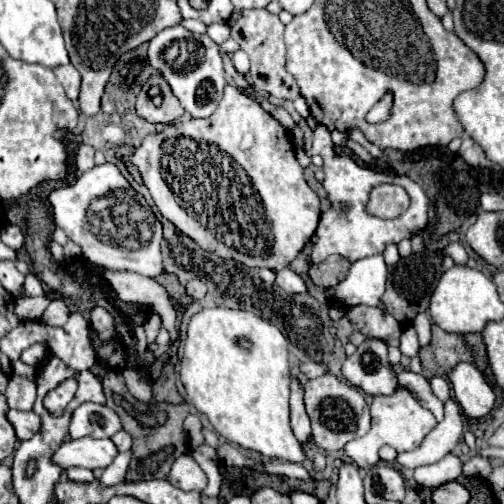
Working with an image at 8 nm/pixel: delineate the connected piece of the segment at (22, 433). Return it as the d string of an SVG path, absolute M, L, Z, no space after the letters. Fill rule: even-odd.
M10 410L8 418L16 430L16 436L20 440L30 440L36 432L40 432L40 416L36 412L20 412Z

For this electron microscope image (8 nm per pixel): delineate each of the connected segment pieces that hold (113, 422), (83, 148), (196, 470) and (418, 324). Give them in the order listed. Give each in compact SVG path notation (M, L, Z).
M84 402L72 412L70 436L72 438L88 436L88 424L92 438L112 438L122 428L120 418L116 416L114 410L94 402Z
M80 144L78 154L76 154L76 166L82 172L86 172L86 170L90 170L94 166L94 148L92 146Z
M184 454L174 460L172 470L168 474L168 482L180 490L186 490L186 492L188 490L202 492L206 488L206 474L192 456Z
M427 312L420 313L414 318L412 322L414 330L418 332L418 340L420 340L420 346L426 346L431 341L431 327L432 322Z

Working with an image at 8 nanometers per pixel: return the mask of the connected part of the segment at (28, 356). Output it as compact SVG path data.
M34 344L34 346L30 346L20 358L22 358L26 364L40 366L42 360L44 360L44 356L46 356L46 348L44 348L44 344Z

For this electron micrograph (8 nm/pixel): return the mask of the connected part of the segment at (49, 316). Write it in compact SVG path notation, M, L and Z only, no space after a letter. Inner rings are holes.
M52 300L50 306L44 310L44 320L50 326L64 326L68 322L68 316L70 316L70 310L64 304L64 300Z

